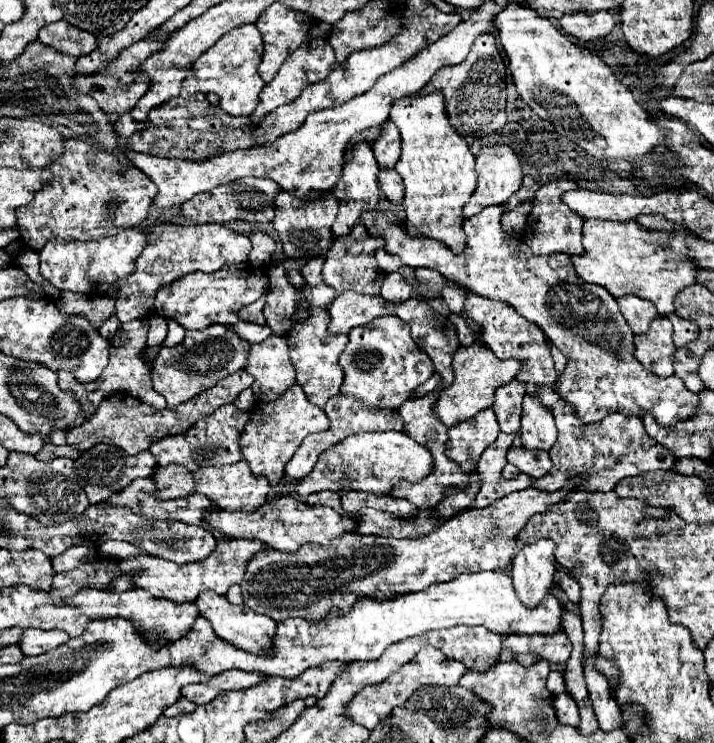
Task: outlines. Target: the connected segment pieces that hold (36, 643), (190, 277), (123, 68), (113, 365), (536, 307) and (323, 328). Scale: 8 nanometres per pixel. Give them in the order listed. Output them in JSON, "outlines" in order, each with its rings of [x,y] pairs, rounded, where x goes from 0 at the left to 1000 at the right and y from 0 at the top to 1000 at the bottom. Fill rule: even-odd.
{"outlines":[[[[34,848],[34,859],[28,859],[28,872],[34,883],[56,883],[67,875],[81,872],[95,861],[90,848]]],[[[342,353],[336,358],[317,358],[314,363],[297,369],[286,369],[286,366],[261,369],[258,374],[252,374],[252,380],[244,380],[241,385],[221,390],[216,415],[221,417],[221,425],[246,431],[261,444],[283,444],[294,436],[311,436],[325,447],[331,447],[336,455],[347,458],[350,463],[359,463],[359,460],[370,460],[370,455],[378,452],[378,441],[342,433],[333,425],[333,417],[345,409],[359,406],[375,390],[378,390],[375,366],[359,363],[353,355]]],[[[235,48],[227,51],[202,51],[190,59],[185,59],[179,67],[174,67],[174,73],[168,73],[168,78],[162,78],[162,83],[154,83],[143,97],[134,97],[129,102],[104,102],[104,113],[112,124],[126,127],[129,132],[134,132],[134,137],[140,140],[140,145],[148,153],[176,153],[182,151],[196,129],[207,121],[210,116],[210,105],[207,102],[190,102],[190,94],[199,89],[199,83],[204,78],[210,78],[213,73],[218,73],[221,67],[230,65]]],[[[196,431],[193,439],[185,436],[185,439],[171,439],[171,444],[162,450],[162,455],[157,455],[157,468],[154,468],[154,487],[151,493],[143,498],[143,503],[137,506],[134,514],[118,520],[118,517],[109,517],[95,501],[84,501],[84,517],[90,520],[90,525],[101,525],[109,536],[112,536],[112,546],[118,546],[118,555],[120,557],[129,557],[134,552],[134,546],[140,546],[140,541],[162,528],[179,528],[182,533],[210,544],[210,546],[218,546],[218,549],[232,549],[232,538],[230,533],[224,533],[221,528],[216,528],[213,522],[213,511],[210,511],[210,493],[204,487],[196,485],[196,471],[204,468],[204,447],[207,447],[207,439]]],[[[686,277],[686,280],[678,280],[672,288],[661,291],[655,299],[650,299],[655,334],[647,342],[633,342],[619,326],[611,326],[611,323],[571,320],[571,312],[566,310],[566,304],[555,301],[552,291],[543,285],[524,283],[515,288],[507,288],[507,296],[515,299],[515,307],[521,310],[521,315],[532,315],[532,320],[541,323],[538,334],[543,334],[546,342],[560,345],[560,350],[569,358],[613,363],[625,377],[633,377],[650,388],[658,388],[661,393],[672,398],[695,401],[714,409],[731,428],[751,436],[768,452],[768,458],[776,466],[782,466],[787,476],[796,482],[796,493],[790,503],[782,506],[779,520],[784,525],[784,533],[807,549],[807,557],[821,571],[838,568],[857,555],[868,555],[874,560],[891,560],[891,563],[899,563],[902,555],[910,555],[924,573],[944,573],[947,568],[972,563],[978,557],[978,533],[966,528],[950,506],[924,509],[919,503],[908,503],[908,498],[902,498],[896,487],[891,487],[888,466],[885,466],[888,450],[882,439],[874,433],[860,398],[854,398],[852,390],[846,390],[843,385],[818,380],[807,369],[796,345],[790,342],[748,345],[745,336],[734,326],[723,320],[711,320],[711,315],[700,310],[700,288],[703,288],[700,277]]],[[[437,415],[434,420],[437,423],[426,433],[415,433],[406,441],[406,447],[401,450],[401,460],[406,468],[409,490],[415,495],[415,514],[423,520],[423,525],[434,541],[454,549],[459,536],[471,533],[482,514],[482,501],[479,501],[479,493],[473,490],[473,482],[485,468],[487,452],[459,447],[462,425],[459,425],[457,415]]]]}

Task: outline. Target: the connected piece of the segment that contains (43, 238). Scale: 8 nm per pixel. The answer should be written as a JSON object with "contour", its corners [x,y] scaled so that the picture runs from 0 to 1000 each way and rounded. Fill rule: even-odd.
{"contour":[[[92,188],[84,218],[67,226],[76,242],[62,250],[62,256],[53,256],[39,277],[22,283],[28,323],[50,339],[59,336],[67,323],[123,326],[196,304],[207,293],[221,261],[221,253],[199,229],[171,221],[157,205],[123,188]]]}

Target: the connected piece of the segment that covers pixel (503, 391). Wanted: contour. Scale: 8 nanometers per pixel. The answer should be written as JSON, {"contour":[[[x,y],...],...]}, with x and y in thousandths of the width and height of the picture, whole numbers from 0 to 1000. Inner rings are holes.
{"contour":[[[714,514],[711,520],[695,525],[695,541],[689,552],[700,568],[703,581],[725,584],[731,563],[731,536],[734,536],[734,520],[728,520],[728,514]]]}

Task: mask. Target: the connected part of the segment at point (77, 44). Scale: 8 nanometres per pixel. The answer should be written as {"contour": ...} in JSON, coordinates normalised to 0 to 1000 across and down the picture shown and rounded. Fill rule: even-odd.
{"contour":[[[81,27],[81,30],[62,35],[62,40],[56,40],[53,54],[62,62],[70,62],[84,73],[104,75],[104,78],[120,75],[137,65],[132,46],[120,46],[118,40],[101,35],[92,27]]]}

